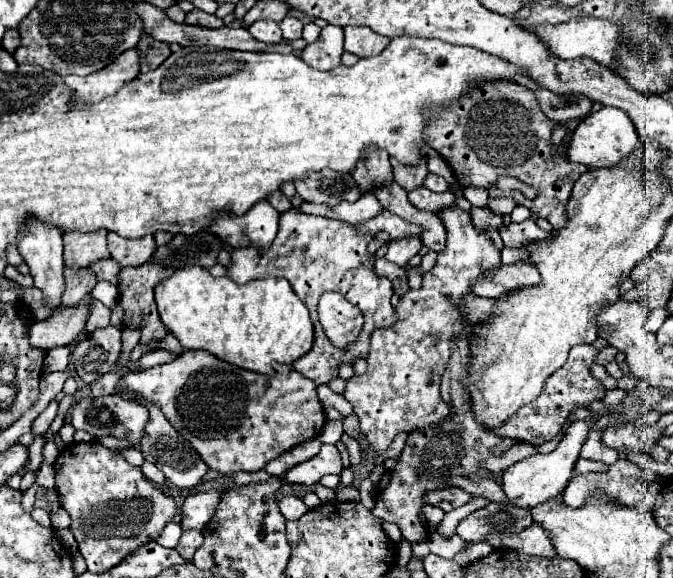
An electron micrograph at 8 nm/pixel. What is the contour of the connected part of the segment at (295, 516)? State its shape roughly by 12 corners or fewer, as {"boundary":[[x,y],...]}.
{"boundary":[[287,494],[279,508],[287,520],[299,520],[309,510],[301,498]]}

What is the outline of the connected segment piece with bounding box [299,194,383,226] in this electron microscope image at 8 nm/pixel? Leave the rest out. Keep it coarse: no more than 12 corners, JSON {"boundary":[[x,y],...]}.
{"boundary":[[375,194],[337,206],[303,202],[301,212],[365,224],[383,212]]}

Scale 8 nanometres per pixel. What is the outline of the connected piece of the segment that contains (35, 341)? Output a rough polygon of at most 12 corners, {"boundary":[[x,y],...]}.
{"boundary":[[89,306],[59,308],[29,330],[31,348],[49,352],[75,342]]}

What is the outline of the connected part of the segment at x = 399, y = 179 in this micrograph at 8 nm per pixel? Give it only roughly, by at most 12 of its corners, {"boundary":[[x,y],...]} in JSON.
{"boundary":[[427,162],[419,166],[393,164],[395,182],[407,192],[423,186]]}

